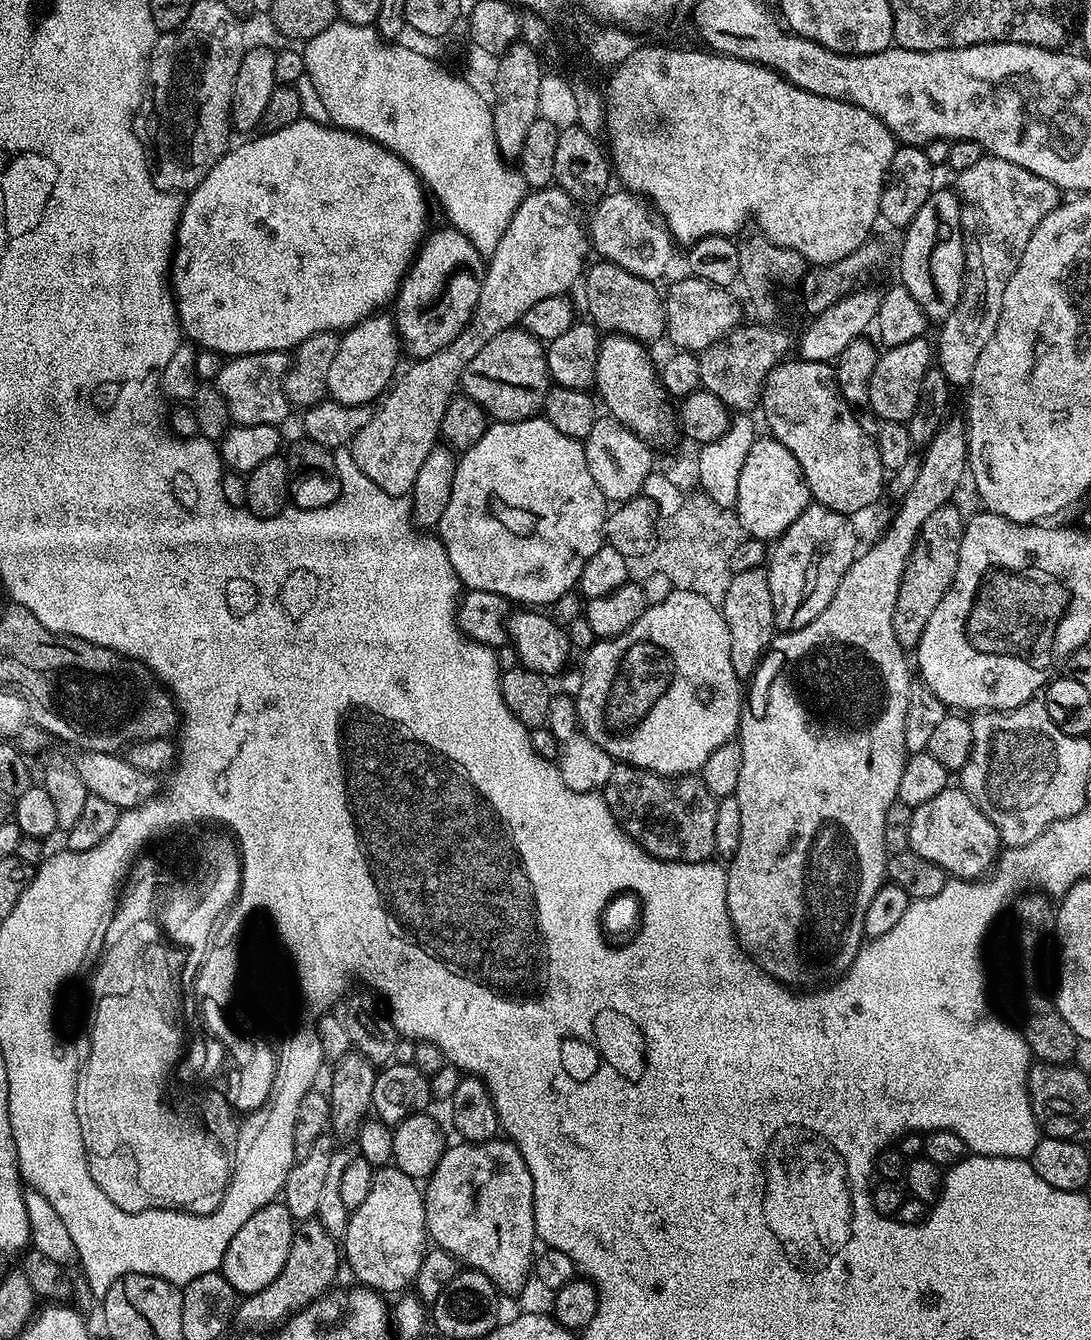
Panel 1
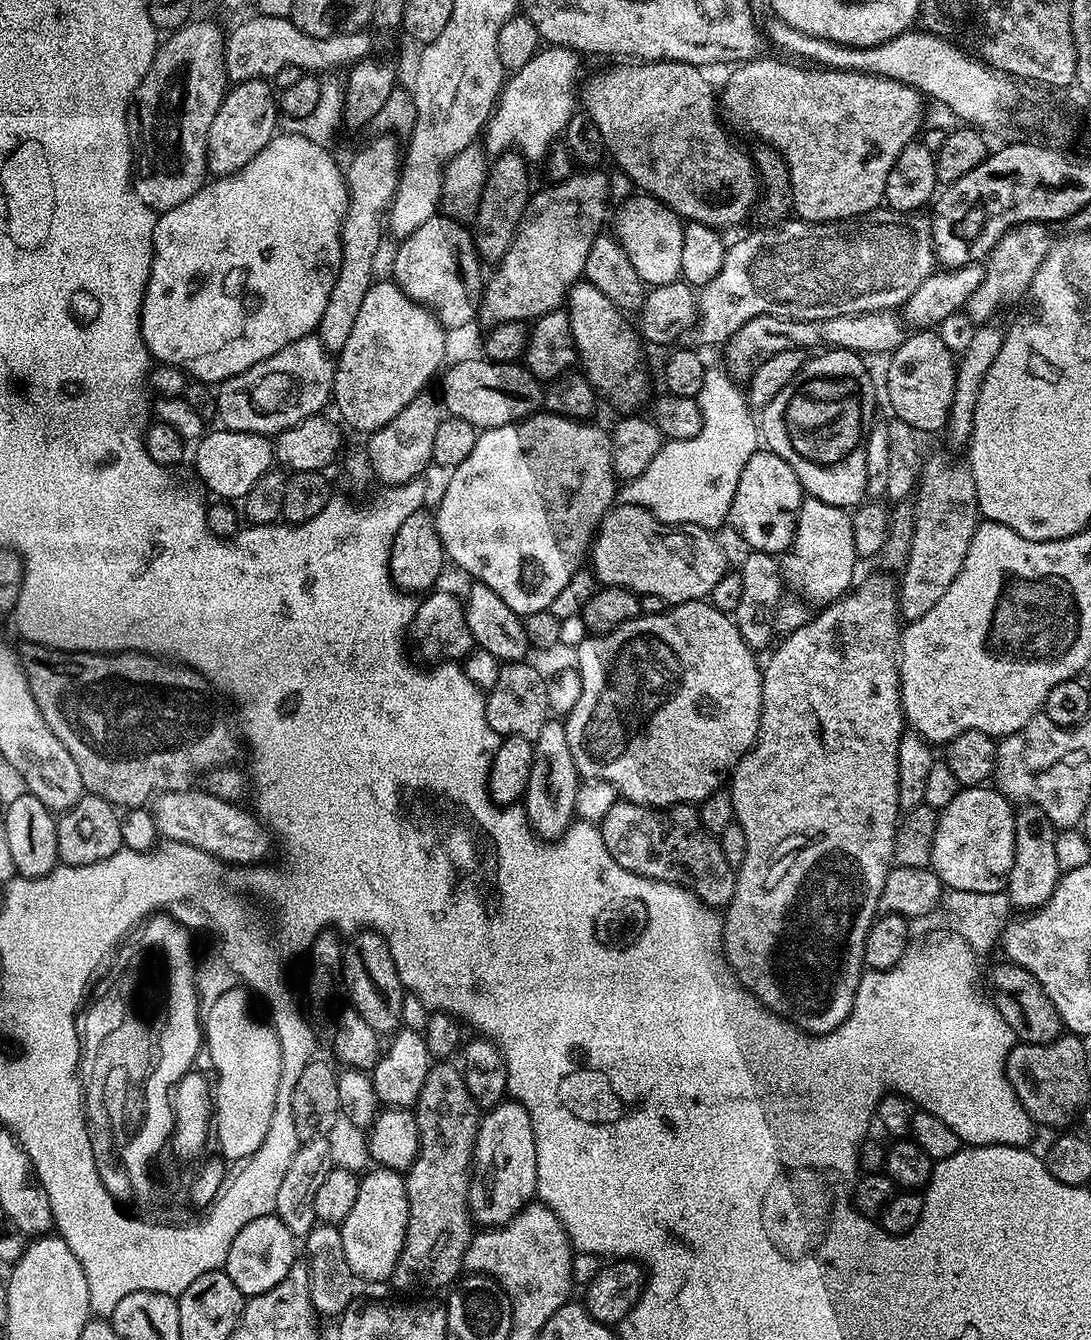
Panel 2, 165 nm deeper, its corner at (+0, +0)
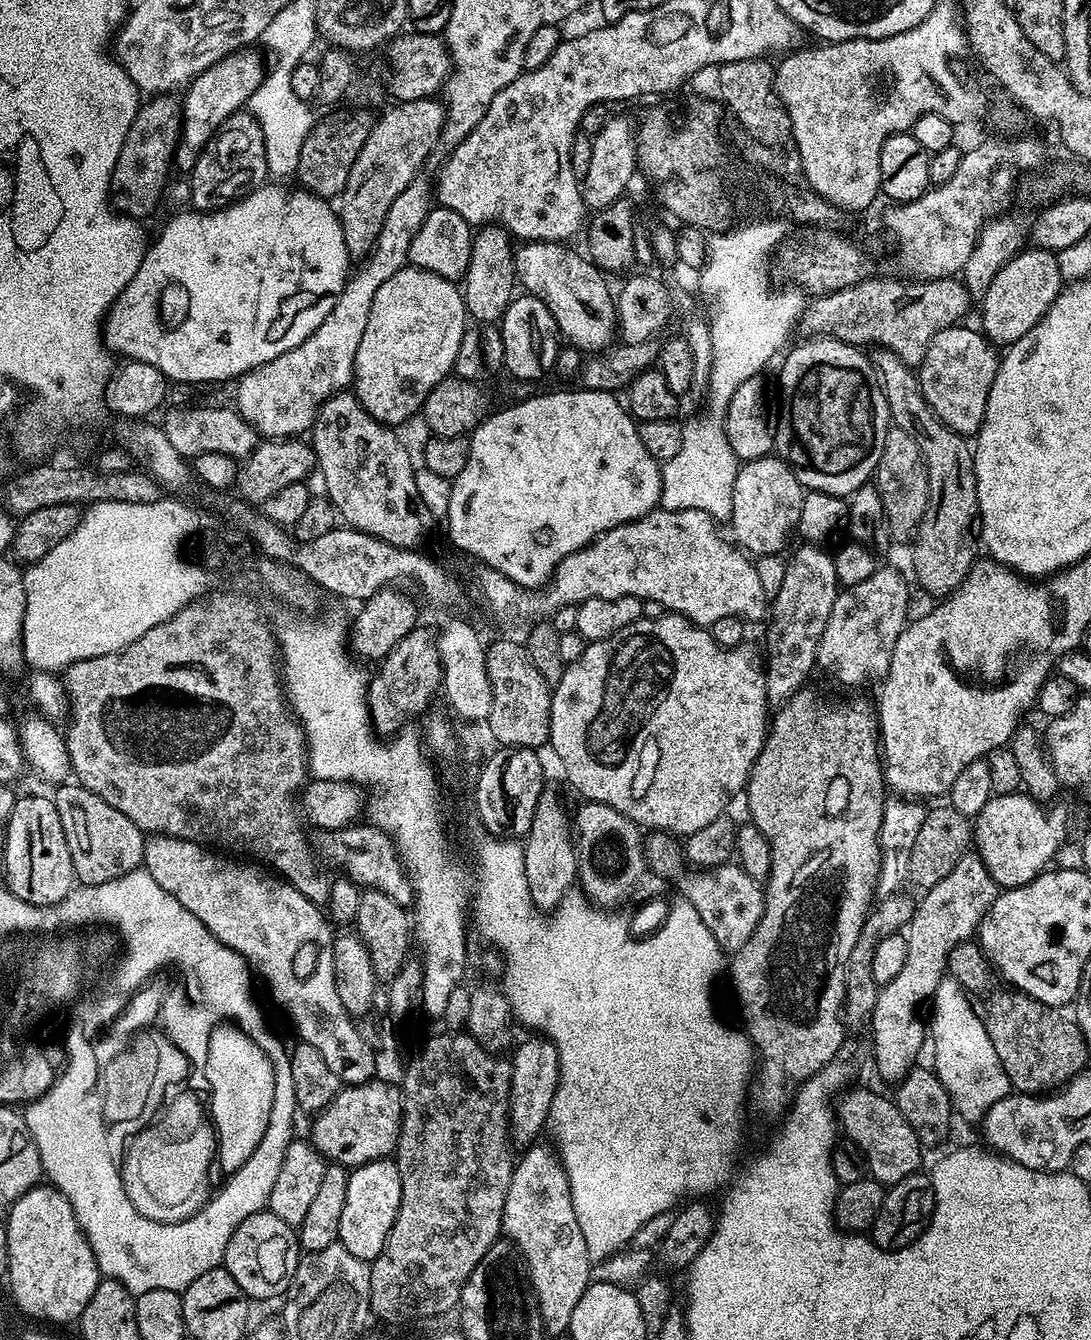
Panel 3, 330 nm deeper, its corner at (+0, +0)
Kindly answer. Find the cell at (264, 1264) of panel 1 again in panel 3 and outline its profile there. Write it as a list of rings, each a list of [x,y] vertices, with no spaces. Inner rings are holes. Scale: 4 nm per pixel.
[[[262,1211],[250,1214],[234,1230],[234,1238],[226,1242],[223,1268],[242,1286],[242,1290],[253,1300],[274,1300],[285,1295],[294,1278],[294,1270],[300,1264],[302,1249],[297,1229],[292,1228],[273,1212]]]

